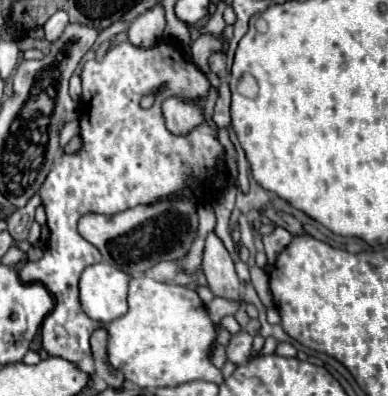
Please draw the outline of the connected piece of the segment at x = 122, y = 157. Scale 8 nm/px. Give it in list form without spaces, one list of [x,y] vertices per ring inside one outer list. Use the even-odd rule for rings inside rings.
[[[120,41],[114,47],[108,49],[106,57],[96,63],[96,61],[86,61],[82,67],[82,101],[90,101],[88,109],[80,115],[80,137],[82,137],[82,147],[80,151],[66,155],[62,153],[56,161],[54,167],[50,169],[46,183],[40,187],[40,197],[45,208],[46,219],[48,219],[48,247],[42,255],[40,261],[26,261],[24,267],[20,269],[20,279],[22,283],[40,283],[44,285],[50,295],[54,297],[54,309],[46,315],[42,321],[42,345],[44,349],[54,355],[68,359],[72,363],[80,363],[84,357],[90,357],[90,335],[102,327],[102,323],[90,319],[78,301],[78,279],[80,273],[86,269],[86,265],[94,265],[102,261],[100,251],[88,243],[80,233],[78,233],[78,219],[86,213],[102,213],[102,215],[114,215],[124,209],[136,207],[140,203],[156,203],[160,199],[172,197],[172,195],[184,195],[186,185],[192,179],[198,179],[202,183],[202,189],[196,191],[196,197],[204,197],[204,185],[210,177],[216,175],[220,167],[224,167],[224,149],[216,139],[216,131],[202,123],[188,135],[174,135],[168,131],[164,115],[162,115],[162,101],[168,97],[180,97],[186,101],[196,101],[204,105],[208,91],[210,91],[210,81],[206,75],[186,57],[182,51],[170,43],[170,41],[160,41],[152,47],[136,47],[130,41]],[[160,85],[166,85],[164,93],[156,97],[154,105],[150,109],[142,109],[140,101],[144,95],[152,93]]]

